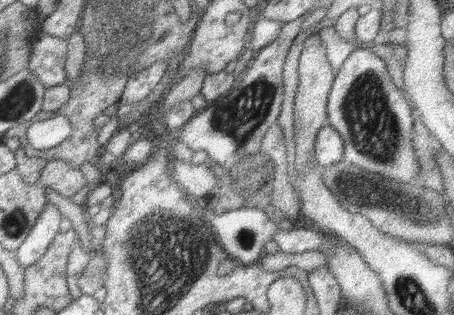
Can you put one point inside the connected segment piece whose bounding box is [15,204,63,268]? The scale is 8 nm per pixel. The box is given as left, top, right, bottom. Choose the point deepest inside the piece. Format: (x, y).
(35, 245)

